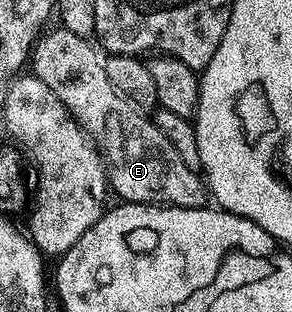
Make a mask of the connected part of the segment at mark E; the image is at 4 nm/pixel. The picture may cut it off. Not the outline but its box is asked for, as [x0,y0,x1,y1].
[28,27,208,209]

